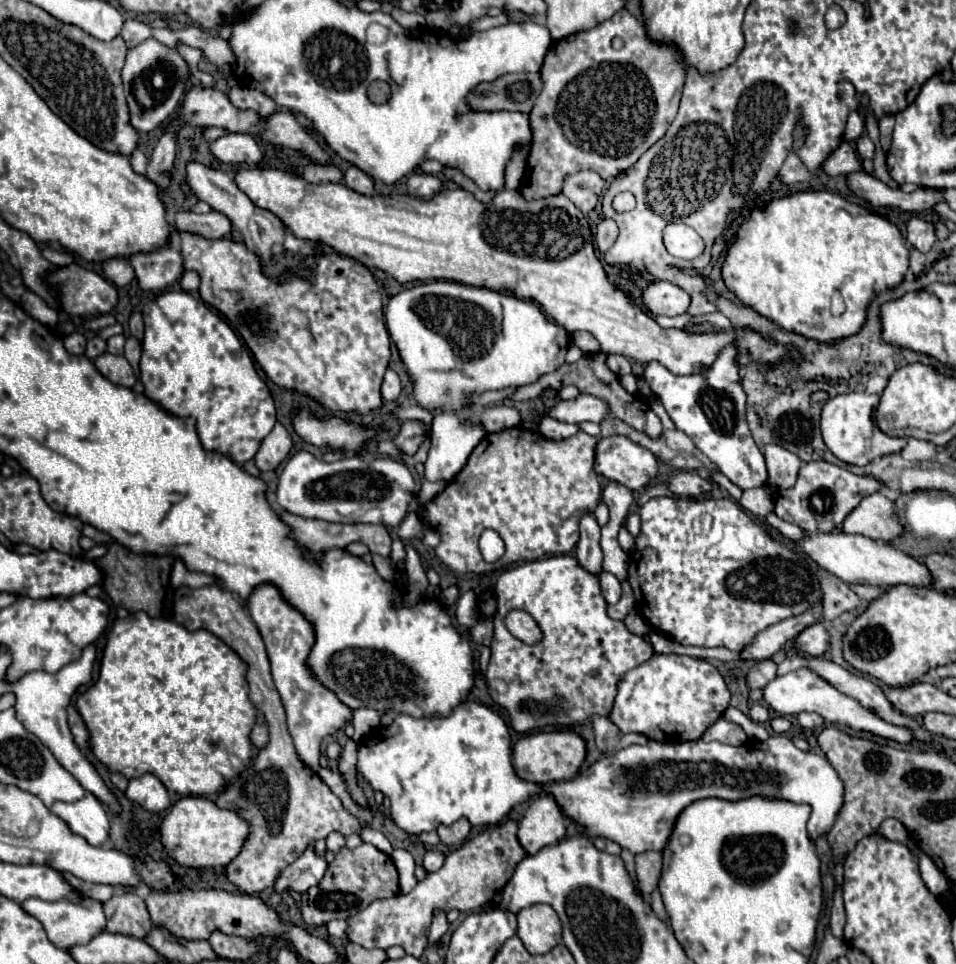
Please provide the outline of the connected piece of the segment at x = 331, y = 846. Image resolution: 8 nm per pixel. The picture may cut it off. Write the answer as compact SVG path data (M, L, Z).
M332 832L332 834L326 836L326 848L328 848L330 852L334 852L334 854L336 854L344 844L346 844L346 838L344 838L340 832Z

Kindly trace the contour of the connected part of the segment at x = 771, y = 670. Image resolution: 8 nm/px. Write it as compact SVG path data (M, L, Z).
M760 660L748 670L746 684L748 688L764 688L774 678L776 678L776 664L772 660Z

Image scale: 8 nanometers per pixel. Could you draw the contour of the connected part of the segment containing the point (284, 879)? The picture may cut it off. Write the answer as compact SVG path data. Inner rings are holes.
M306 850L296 862L292 862L280 872L276 890L306 892L310 886L316 886L322 880L326 868L328 868L328 862L324 860L322 854Z

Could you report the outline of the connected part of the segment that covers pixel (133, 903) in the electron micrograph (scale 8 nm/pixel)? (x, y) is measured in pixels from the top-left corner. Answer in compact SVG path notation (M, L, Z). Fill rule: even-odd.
M118 892L102 904L106 914L106 930L126 934L132 938L144 938L152 928L150 914L144 900L134 892Z

